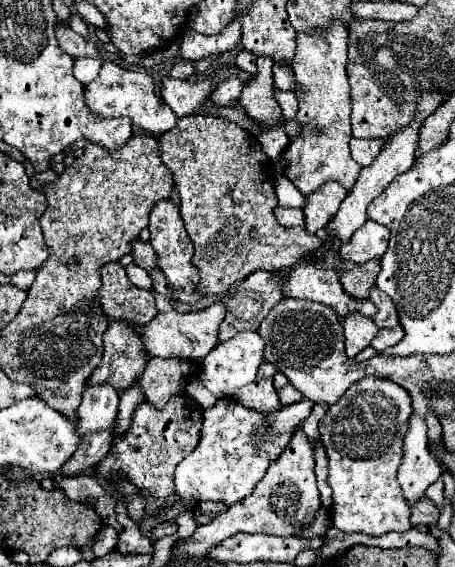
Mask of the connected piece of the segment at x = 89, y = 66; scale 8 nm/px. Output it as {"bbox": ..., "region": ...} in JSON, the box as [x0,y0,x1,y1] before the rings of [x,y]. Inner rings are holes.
{"bbox":[74,58,102,86],"region":[[[78,58],[74,62],[74,76],[86,86],[98,76],[100,64],[102,64],[100,58]]]}

